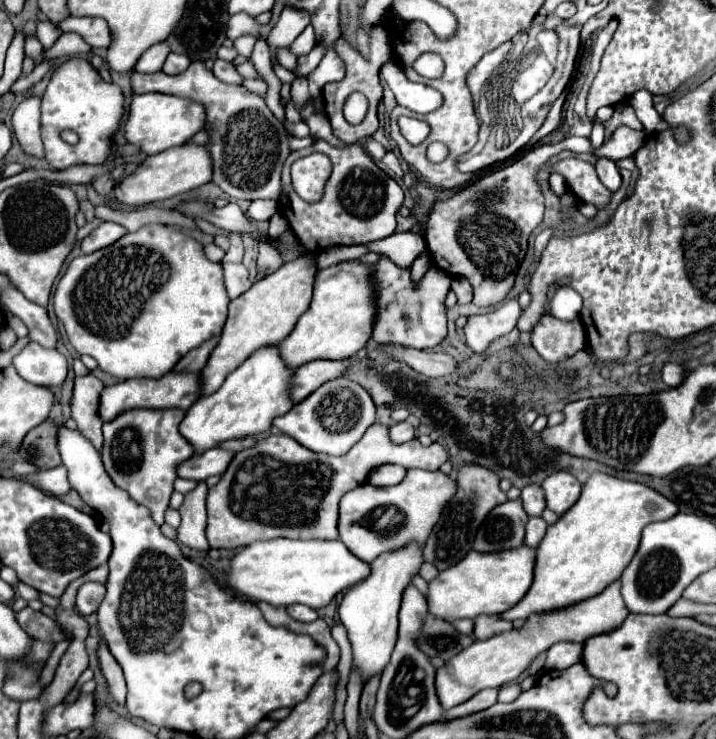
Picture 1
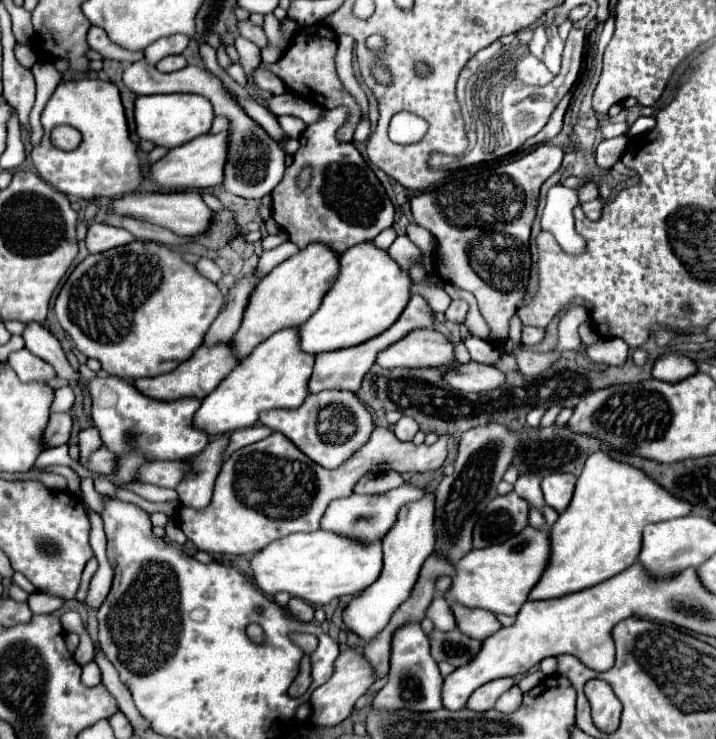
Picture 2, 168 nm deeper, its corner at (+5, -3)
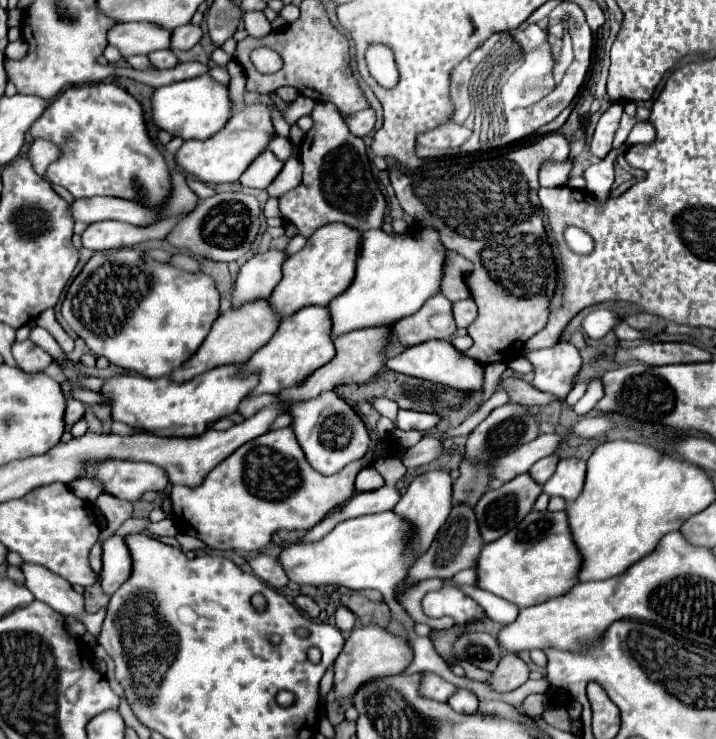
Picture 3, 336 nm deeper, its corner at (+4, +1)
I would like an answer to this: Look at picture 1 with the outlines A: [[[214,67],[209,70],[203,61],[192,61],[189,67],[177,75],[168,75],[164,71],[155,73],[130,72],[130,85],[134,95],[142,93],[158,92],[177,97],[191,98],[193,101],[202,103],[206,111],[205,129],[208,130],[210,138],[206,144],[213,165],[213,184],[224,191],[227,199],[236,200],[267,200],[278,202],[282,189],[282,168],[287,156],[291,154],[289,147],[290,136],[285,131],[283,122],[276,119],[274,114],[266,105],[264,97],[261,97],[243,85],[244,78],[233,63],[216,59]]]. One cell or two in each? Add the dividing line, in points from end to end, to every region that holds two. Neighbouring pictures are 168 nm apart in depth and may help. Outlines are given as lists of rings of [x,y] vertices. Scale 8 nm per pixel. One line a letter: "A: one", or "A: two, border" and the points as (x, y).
A: two, border (212, 70), (212, 73), (218, 79), (242, 85)

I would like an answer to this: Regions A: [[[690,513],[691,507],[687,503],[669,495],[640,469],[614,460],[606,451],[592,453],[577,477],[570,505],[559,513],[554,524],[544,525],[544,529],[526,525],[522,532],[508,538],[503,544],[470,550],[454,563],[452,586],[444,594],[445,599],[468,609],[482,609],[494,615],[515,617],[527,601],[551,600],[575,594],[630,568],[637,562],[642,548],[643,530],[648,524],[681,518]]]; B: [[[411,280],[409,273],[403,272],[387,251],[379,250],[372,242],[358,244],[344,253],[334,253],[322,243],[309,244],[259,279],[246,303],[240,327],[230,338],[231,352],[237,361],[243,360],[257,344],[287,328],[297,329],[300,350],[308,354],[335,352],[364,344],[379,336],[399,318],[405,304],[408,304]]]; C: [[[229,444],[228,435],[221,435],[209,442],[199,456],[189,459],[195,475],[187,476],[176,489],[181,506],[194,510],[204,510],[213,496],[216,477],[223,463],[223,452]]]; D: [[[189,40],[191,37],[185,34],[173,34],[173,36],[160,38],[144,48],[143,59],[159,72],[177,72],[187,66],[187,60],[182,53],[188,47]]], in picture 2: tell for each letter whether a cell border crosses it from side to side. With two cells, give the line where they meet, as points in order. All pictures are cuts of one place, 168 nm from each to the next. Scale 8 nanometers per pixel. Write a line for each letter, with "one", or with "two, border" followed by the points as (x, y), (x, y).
A: two, border (549, 526), (549, 556), (547, 563), (536, 583), (531, 588), (527, 600)
B: two, border (339, 253), (337, 259), (338, 270), (332, 283), (323, 294), (318, 307), (296, 328)
C: one
D: two, border (181, 54), (166, 55), (155, 67)

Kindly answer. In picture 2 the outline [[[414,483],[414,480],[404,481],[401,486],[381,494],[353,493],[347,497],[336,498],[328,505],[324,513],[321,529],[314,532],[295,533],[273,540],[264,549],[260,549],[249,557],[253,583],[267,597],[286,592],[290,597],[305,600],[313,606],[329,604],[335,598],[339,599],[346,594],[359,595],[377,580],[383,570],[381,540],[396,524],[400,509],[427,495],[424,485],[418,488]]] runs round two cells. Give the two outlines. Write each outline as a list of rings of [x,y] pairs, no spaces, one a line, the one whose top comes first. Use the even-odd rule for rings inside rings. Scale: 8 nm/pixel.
[[[414,480],[404,481],[401,486],[381,494],[353,493],[347,497],[336,498],[328,505],[324,513],[321,529],[340,537],[349,538],[361,545],[370,545],[376,541],[381,542],[396,524],[400,509],[406,504],[420,500],[424,495],[427,495],[424,485],[420,485],[418,488],[414,483]]]
[[[318,529],[273,540],[249,557],[252,580],[267,597],[286,592],[313,606],[329,604],[340,596],[354,595],[371,586],[383,570],[381,542],[361,545],[346,537]]]

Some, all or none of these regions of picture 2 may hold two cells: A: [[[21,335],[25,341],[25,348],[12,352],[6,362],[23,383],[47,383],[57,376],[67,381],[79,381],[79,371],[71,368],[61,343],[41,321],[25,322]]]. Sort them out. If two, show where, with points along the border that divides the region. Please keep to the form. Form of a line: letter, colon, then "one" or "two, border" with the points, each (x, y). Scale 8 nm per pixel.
A: two, border (25, 348), (30, 349), (43, 359), (57, 375)

